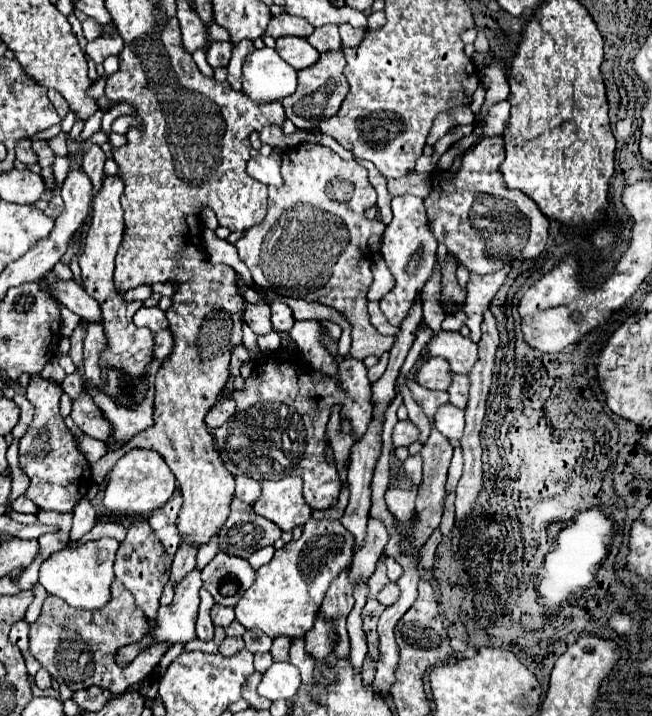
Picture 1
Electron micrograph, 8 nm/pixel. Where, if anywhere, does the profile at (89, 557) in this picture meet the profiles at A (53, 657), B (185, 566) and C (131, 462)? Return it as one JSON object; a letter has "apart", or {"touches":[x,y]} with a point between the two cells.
{"A":{"touches":[84,609]},"B":"apart","C":"apart"}

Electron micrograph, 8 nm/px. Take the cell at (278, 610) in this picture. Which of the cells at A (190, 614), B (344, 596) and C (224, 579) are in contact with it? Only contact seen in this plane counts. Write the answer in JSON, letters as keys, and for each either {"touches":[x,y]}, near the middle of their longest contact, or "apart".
{"A":"apart","B":{"touches":[322,601]},"C":{"touches":[247,589]}}

